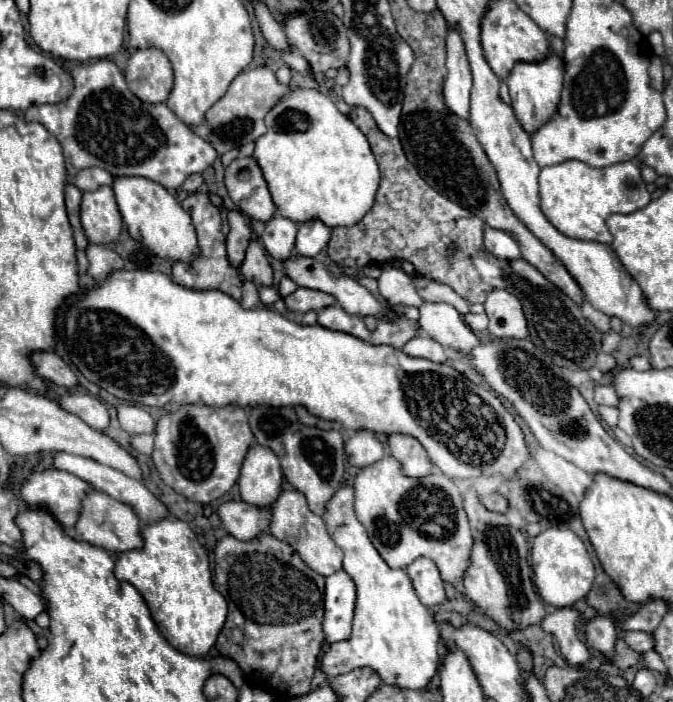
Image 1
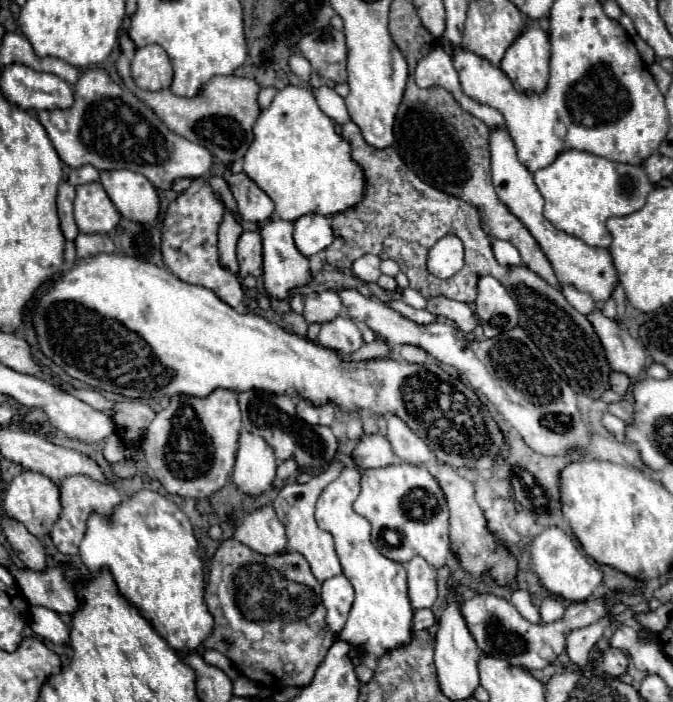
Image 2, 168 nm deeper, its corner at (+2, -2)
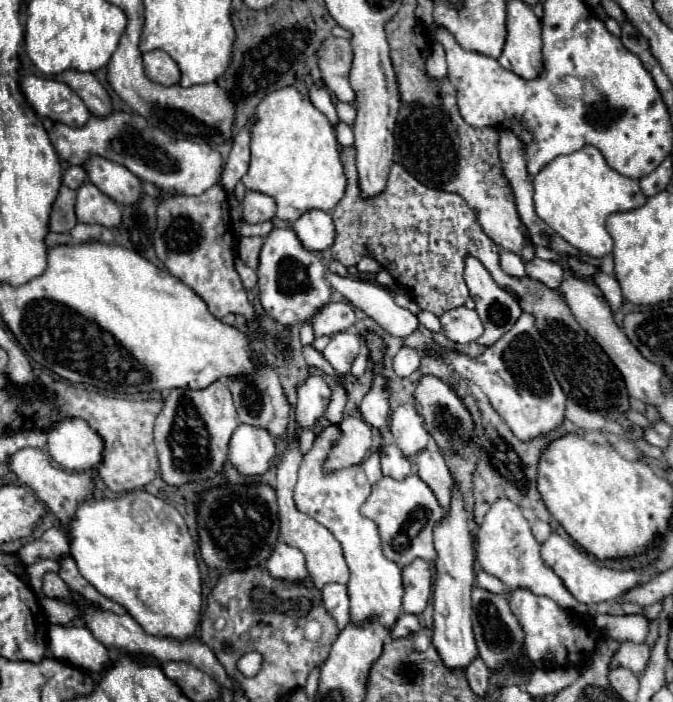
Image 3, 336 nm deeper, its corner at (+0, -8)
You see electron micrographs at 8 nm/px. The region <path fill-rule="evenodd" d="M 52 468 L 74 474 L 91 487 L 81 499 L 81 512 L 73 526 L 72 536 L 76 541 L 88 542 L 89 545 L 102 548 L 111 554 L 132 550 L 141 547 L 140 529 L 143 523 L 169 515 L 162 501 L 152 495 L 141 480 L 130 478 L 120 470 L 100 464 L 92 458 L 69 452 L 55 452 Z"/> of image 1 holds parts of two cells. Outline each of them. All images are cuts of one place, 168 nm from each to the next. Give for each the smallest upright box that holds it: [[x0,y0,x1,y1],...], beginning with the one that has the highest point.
[[52,452,169,524],[72,488,141,554]]

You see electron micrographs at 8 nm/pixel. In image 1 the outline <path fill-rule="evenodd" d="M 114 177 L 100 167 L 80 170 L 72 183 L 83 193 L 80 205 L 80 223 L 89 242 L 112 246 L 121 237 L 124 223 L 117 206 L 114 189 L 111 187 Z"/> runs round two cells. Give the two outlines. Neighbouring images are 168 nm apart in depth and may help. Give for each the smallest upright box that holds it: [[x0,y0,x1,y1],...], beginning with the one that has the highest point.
[[72,167,114,192],[80,186,125,246]]

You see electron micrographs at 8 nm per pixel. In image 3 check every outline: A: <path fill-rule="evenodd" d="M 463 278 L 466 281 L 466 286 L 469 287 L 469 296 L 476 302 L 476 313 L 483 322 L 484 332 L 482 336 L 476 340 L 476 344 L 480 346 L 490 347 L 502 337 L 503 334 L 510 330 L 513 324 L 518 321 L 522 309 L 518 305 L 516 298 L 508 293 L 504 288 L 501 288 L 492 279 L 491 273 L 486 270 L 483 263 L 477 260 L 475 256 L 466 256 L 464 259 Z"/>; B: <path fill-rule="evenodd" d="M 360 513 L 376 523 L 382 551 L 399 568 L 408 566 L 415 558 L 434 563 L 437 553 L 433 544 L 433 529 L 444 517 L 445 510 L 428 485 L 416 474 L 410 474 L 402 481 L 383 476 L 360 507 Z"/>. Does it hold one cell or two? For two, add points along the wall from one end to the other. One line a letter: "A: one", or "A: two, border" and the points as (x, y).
A: one
B: one

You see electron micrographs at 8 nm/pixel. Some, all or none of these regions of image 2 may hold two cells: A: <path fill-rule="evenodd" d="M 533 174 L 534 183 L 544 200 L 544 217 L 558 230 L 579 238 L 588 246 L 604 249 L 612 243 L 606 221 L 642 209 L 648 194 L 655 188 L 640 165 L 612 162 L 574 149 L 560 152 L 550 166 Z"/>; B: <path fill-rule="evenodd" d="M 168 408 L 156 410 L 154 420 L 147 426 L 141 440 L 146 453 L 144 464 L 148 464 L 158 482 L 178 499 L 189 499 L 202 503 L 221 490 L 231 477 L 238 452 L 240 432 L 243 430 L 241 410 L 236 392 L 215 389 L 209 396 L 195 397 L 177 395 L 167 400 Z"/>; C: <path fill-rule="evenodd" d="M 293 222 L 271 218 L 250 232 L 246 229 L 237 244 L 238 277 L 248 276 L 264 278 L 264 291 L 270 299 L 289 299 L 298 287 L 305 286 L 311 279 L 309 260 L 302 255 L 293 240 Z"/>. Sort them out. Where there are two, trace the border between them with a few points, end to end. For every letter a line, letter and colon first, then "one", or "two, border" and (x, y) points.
A: one
B: one
C: two, border (257, 229), (262, 242), (263, 275)

